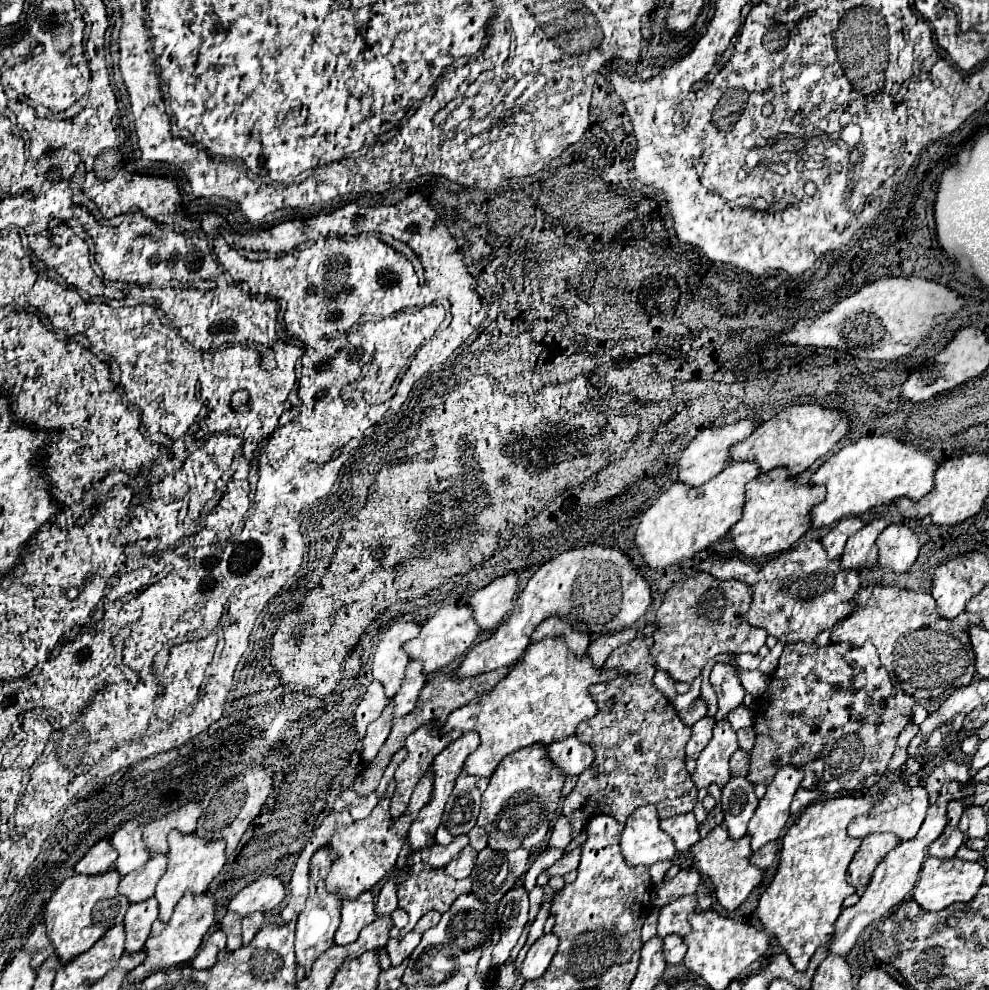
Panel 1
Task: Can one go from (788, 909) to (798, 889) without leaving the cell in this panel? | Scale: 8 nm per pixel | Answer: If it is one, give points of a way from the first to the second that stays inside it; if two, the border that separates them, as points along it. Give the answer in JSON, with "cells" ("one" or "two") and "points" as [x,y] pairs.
{"cells":"one","points":[[794,900]]}

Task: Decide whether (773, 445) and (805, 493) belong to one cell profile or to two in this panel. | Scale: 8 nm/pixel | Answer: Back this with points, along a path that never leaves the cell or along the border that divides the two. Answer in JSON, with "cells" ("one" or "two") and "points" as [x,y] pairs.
{"cells":"two","points":[[761,472],[769,472],[774,468],[786,467],[790,471],[790,476],[796,478]]}

